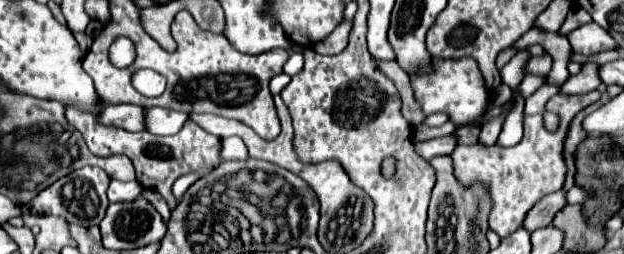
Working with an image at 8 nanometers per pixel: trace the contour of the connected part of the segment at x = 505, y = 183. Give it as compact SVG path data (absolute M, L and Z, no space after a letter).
M598 90L582 94L582 96L556 94L546 104L546 110L554 112L560 118L556 132L546 130L542 114L536 114L536 116L524 118L524 138L516 146L510 146L510 148L488 146L488 148L484 148L480 144L474 144L474 146L458 146L452 152L456 180L464 188L472 188L474 184L486 186L490 202L492 202L488 224L499 237L506 237L518 230L528 208L532 208L532 204L536 204L536 200L562 188L564 174L566 174L566 166L562 160L562 140L566 136L568 124L576 112L580 112L588 104L596 102L598 98L600 98Z

